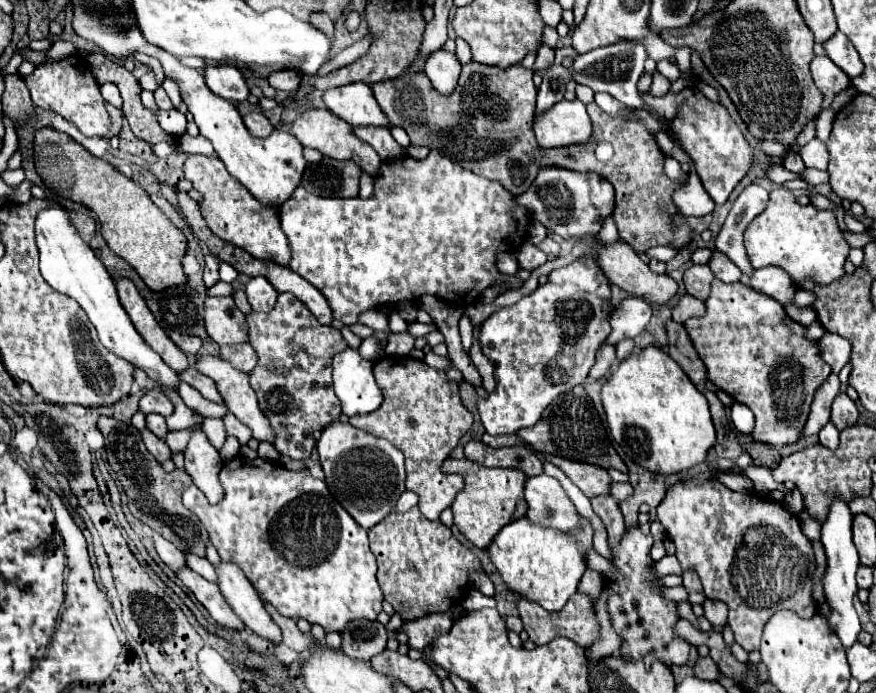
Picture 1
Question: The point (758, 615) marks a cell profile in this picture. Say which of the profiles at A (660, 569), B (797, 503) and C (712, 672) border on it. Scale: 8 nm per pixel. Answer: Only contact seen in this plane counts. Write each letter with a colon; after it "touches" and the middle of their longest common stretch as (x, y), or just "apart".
A: touches (679, 562)
B: touches (789, 510)
C: apart

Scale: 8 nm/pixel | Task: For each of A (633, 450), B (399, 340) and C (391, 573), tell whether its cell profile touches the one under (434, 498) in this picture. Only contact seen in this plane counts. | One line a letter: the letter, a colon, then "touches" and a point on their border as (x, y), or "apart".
A: apart
B: touches (396, 354)
C: touches (425, 516)

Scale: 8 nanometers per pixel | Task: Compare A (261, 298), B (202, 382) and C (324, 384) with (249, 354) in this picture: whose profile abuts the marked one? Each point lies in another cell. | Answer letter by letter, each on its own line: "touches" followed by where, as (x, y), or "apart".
A: apart
B: apart
C: touches (256, 355)

